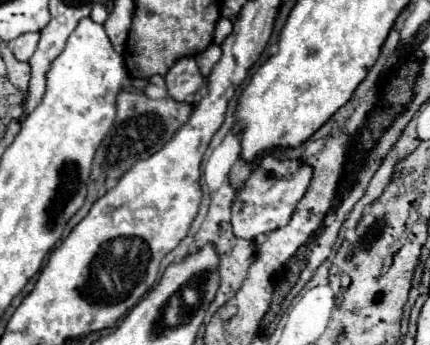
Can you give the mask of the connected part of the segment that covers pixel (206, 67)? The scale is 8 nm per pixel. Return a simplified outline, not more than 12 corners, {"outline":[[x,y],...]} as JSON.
{"outline":[[210,44],[194,60],[202,76],[210,76],[220,60],[220,46]]}

